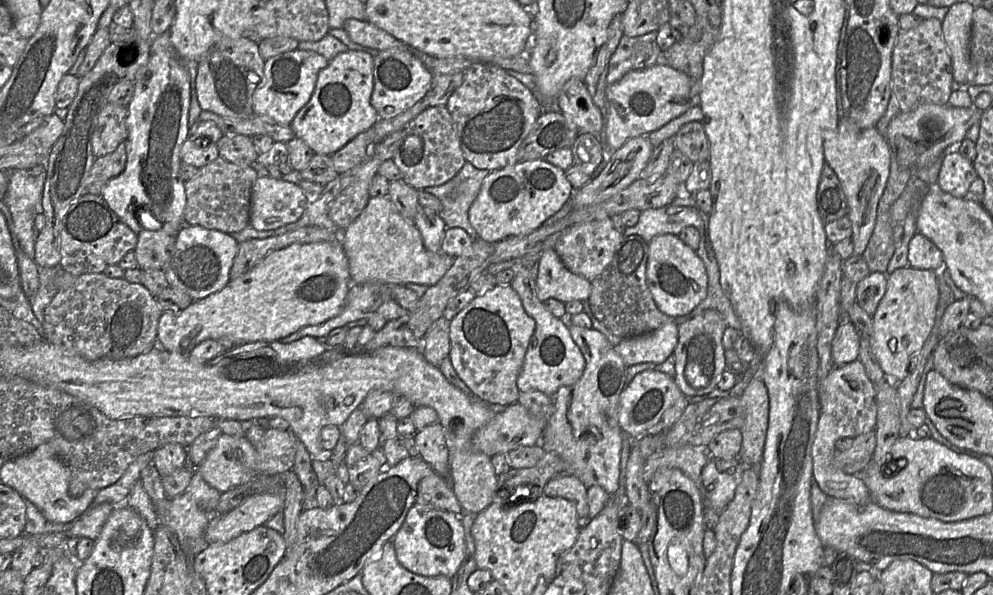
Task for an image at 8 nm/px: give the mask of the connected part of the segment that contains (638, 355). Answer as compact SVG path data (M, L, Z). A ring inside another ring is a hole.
M672 320L651 333L624 338L614 349L627 368L641 363L659 365L673 354L677 341L678 325Z

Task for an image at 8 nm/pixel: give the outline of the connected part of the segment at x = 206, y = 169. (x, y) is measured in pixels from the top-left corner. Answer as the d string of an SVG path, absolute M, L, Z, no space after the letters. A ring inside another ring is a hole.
M222 157L199 168L196 175L184 182L186 206L184 224L233 234L249 225L252 187L257 180L252 166L239 166Z

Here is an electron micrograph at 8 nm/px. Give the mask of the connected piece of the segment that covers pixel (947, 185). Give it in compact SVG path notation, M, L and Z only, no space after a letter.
M951 150L942 157L937 184L942 191L956 198L963 198L977 177L972 161L957 150Z

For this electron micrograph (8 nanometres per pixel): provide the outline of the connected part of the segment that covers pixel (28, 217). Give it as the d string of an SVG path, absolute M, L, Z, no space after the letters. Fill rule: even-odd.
M26 169L8 172L8 186L2 199L12 217L21 250L34 260L36 231L34 219L42 212L46 172L32 176Z

